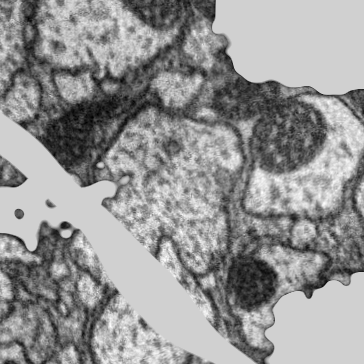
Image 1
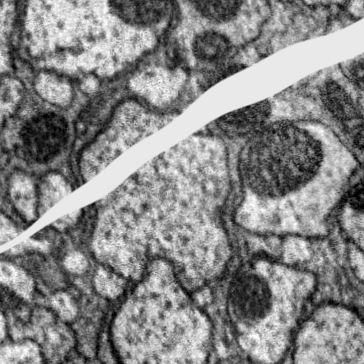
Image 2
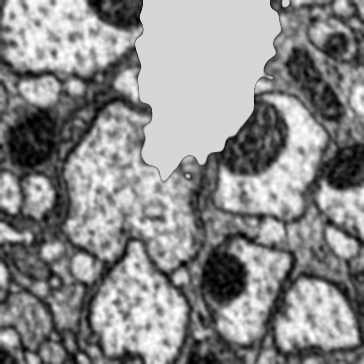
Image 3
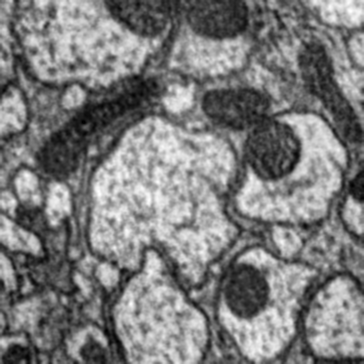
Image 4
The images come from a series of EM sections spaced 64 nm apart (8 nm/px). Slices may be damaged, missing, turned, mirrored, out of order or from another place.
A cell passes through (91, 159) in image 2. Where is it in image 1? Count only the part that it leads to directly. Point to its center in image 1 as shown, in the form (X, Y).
(166, 179)

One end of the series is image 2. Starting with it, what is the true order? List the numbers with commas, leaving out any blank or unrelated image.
2, 3, 1, 4

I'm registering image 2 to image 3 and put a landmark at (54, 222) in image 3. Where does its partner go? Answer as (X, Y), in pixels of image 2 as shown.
(77, 235)

